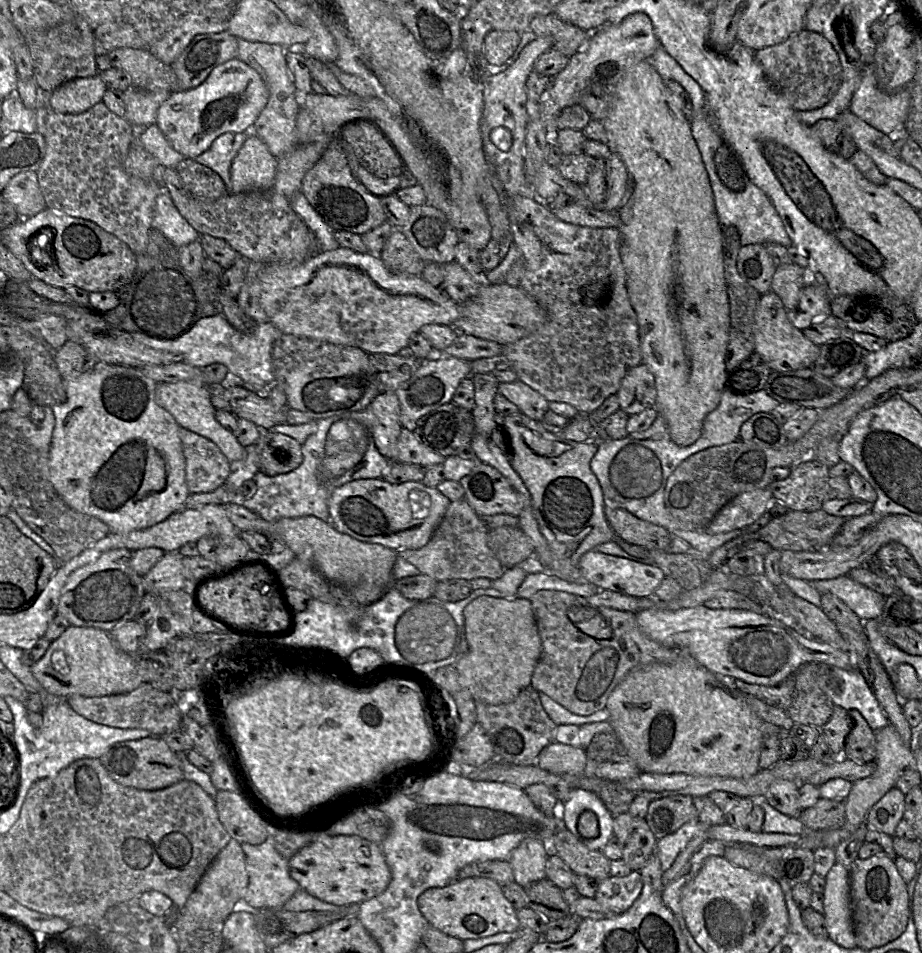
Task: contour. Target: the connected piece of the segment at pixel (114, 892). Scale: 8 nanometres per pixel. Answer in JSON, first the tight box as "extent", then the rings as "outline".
{"extent":[1,758,232,927],"outline":[[[98,758],[78,759],[60,770],[55,776],[35,781],[27,792],[17,821],[5,835],[1,836],[3,836],[3,843],[14,865],[12,885],[6,893],[30,910],[63,918],[71,926],[88,927],[101,926],[101,920],[109,908],[123,902],[136,901],[138,896],[149,890],[165,894],[172,900],[174,907],[182,908],[206,869],[232,839],[219,820],[215,800],[195,782],[182,779],[161,790],[140,790],[127,787],[115,781]]]}

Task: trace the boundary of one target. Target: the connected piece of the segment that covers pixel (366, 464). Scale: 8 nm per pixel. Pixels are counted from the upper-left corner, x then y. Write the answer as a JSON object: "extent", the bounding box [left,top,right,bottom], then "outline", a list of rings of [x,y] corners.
{"extent":[240,407,392,522],"outline":[[[369,407],[321,419],[317,424],[316,432],[302,445],[303,461],[299,467],[276,476],[258,471],[252,478],[257,486],[255,494],[240,505],[267,521],[315,516],[330,522],[328,501],[336,488],[353,480],[383,478],[392,461],[385,458],[375,445],[373,415]]]}

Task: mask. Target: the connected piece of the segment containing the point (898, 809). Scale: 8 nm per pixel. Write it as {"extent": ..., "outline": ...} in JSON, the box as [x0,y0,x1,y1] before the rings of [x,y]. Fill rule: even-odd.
{"extent":[867,788,905,837],"outline":[[[898,788],[889,790],[870,810],[867,816],[868,828],[891,837],[904,819],[905,795]]]}

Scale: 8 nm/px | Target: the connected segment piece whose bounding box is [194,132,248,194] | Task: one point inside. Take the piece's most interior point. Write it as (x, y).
(219, 162)

